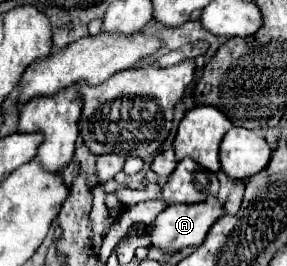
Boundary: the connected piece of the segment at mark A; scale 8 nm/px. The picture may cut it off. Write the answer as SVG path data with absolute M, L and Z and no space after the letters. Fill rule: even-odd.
M208 196L208 200L204 200L204 204L174 204L174 206L168 206L148 226L152 246L160 248L160 250L182 250L182 248L188 248L188 246L200 246L206 240L206 236L212 228L212 222L216 222L222 214L224 214L224 204L216 196Z

